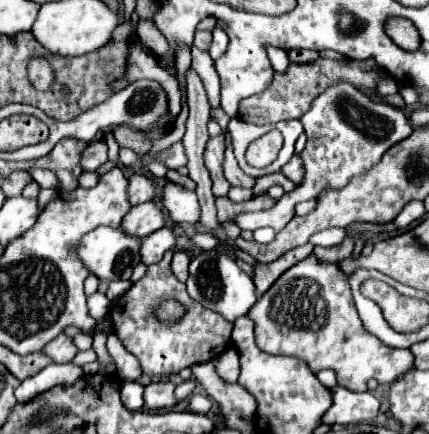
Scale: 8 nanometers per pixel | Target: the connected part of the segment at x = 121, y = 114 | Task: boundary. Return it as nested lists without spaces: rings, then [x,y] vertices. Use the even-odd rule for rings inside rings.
[[[141,79],[131,83],[127,89],[111,95],[109,99],[105,99],[103,103],[87,109],[83,115],[77,115],[71,121],[55,121],[51,117],[47,117],[43,111],[31,107],[31,105],[17,105],[19,113],[23,111],[23,115],[33,115],[37,119],[49,119],[49,125],[59,125],[59,133],[69,133],[71,139],[79,139],[89,143],[97,131],[105,131],[109,127],[117,127],[117,125],[129,125],[129,127],[147,127],[151,123],[155,123],[165,111],[167,111],[167,95],[163,93],[161,85],[157,81],[149,81],[149,79]]]

